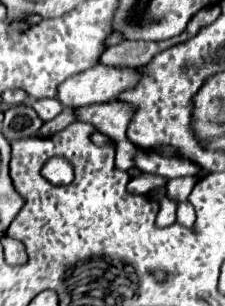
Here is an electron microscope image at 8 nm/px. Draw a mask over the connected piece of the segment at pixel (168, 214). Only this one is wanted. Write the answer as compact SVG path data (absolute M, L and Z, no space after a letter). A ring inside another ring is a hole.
M166 197L160 203L160 213L156 217L156 225L158 227L168 227L172 223L176 223L176 203Z

